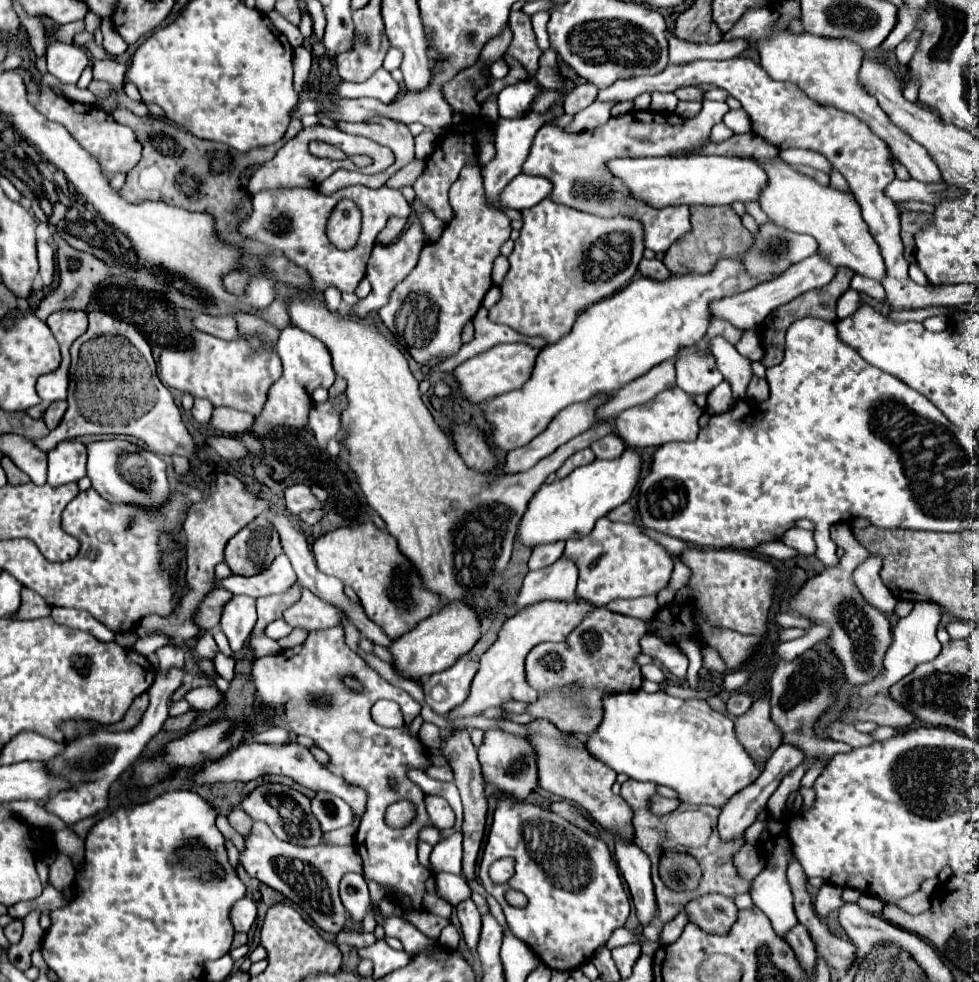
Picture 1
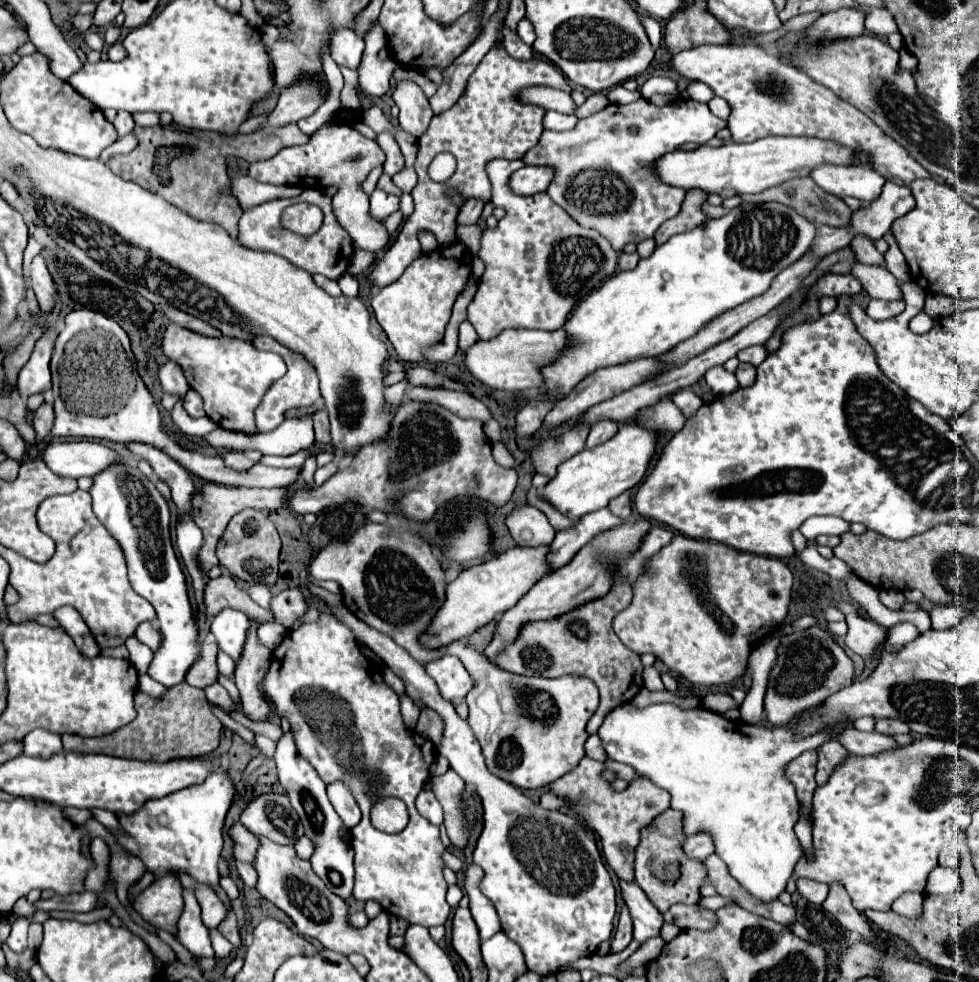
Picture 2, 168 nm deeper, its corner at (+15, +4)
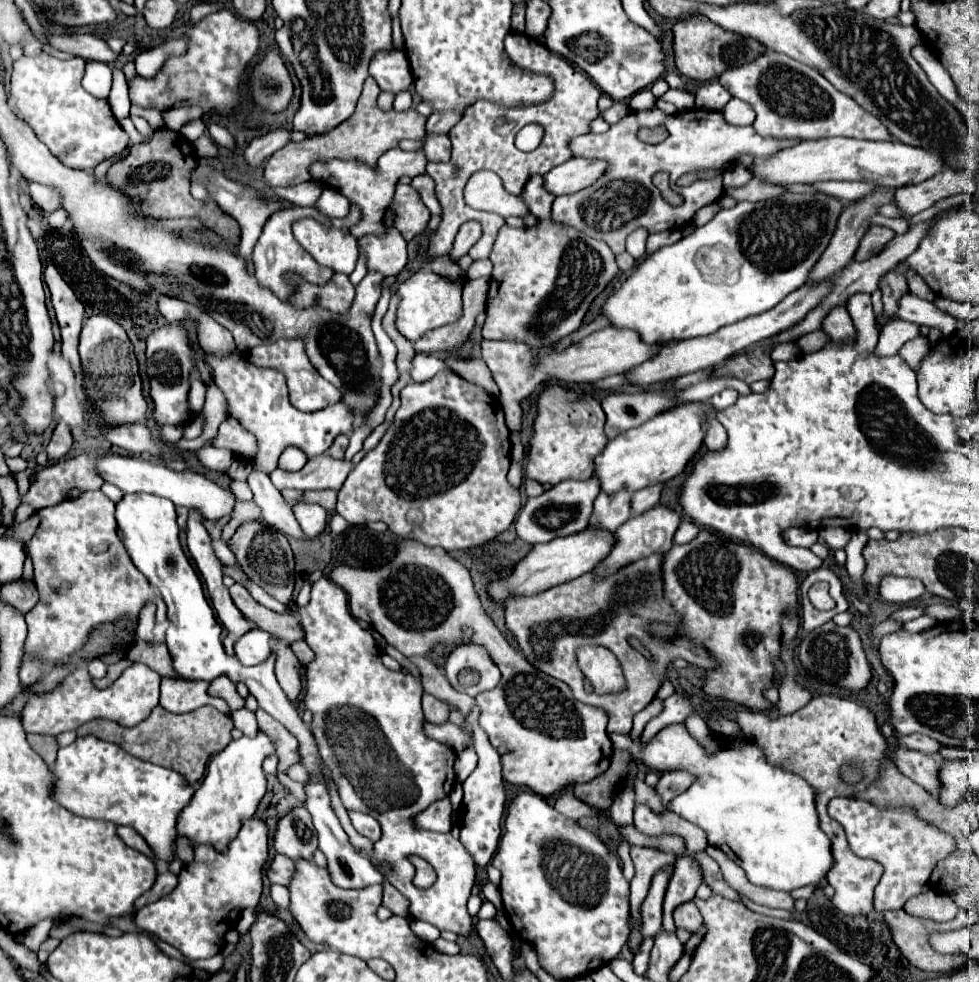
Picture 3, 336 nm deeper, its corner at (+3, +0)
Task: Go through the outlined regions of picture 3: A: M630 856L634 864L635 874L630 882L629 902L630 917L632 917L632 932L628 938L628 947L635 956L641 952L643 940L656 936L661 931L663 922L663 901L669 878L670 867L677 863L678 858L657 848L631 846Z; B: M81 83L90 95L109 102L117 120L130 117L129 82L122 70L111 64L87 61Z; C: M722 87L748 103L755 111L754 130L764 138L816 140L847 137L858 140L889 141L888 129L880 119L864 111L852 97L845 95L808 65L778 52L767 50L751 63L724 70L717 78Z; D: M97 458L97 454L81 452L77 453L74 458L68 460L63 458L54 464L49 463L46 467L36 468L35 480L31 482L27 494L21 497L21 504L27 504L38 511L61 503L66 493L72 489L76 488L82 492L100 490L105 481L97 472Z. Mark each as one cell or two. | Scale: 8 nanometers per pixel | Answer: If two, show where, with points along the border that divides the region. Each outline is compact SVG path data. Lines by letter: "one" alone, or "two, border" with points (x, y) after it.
A: two, border (669, 868), (660, 868), (652, 876), (647, 894), (640, 903), (640, 933), (643, 939)
B: two, border (113, 68), (111, 84), (108, 100)
C: one
D: one

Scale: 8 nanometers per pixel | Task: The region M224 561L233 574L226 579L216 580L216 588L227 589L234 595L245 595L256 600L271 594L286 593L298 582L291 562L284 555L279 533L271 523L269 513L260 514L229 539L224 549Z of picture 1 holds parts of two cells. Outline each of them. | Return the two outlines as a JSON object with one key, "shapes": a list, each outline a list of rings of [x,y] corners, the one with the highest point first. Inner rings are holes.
{"shapes":[[[[269,513],[260,514],[229,539],[224,549],[224,561],[235,575],[251,577],[268,569],[278,555],[284,554],[279,533],[271,523]]],[[[284,554],[278,555],[273,564],[262,573],[251,577],[232,574],[226,579],[216,580],[216,588],[221,587],[234,595],[245,595],[252,599],[279,595],[289,591],[298,582],[298,577],[291,562]]]]}

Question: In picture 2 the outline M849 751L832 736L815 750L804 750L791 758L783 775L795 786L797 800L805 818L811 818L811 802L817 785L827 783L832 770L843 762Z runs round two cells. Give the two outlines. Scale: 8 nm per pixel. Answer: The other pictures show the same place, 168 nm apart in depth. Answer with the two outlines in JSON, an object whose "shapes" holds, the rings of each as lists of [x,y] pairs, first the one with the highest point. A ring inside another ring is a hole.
{"shapes":[[[[833,736],[831,740],[820,745],[815,751],[817,751],[815,781],[817,785],[822,785],[827,783],[832,770],[847,758],[849,751],[840,745]]],[[[804,750],[802,754],[791,758],[786,764],[783,775],[795,786],[797,800],[805,818],[811,818],[811,802],[816,789],[817,751]]]]}

